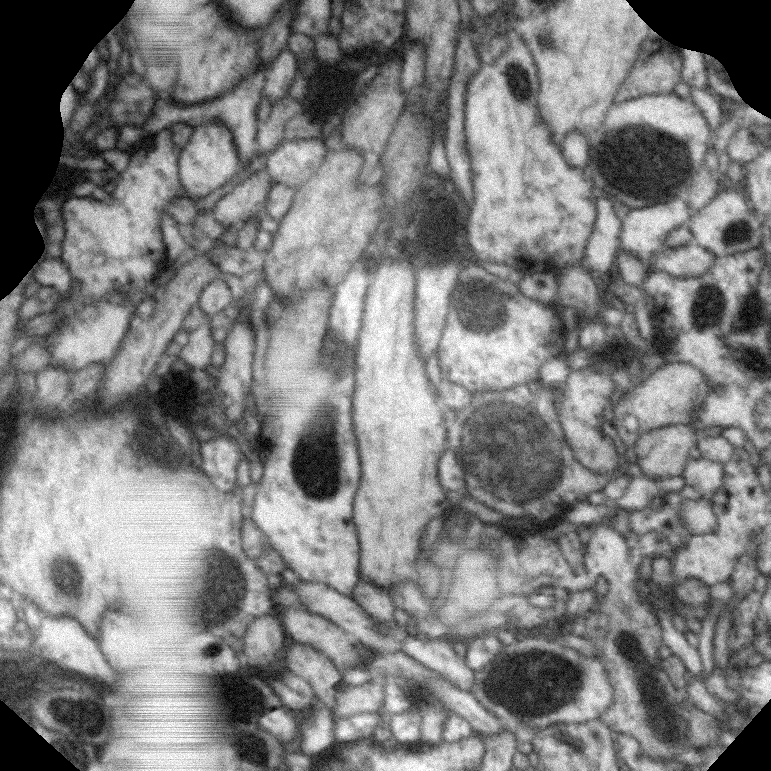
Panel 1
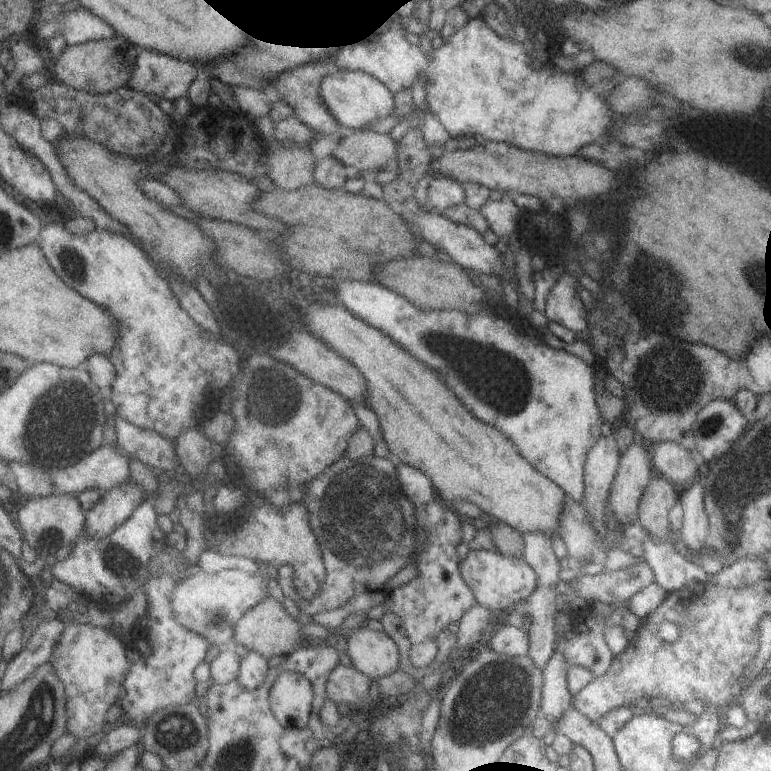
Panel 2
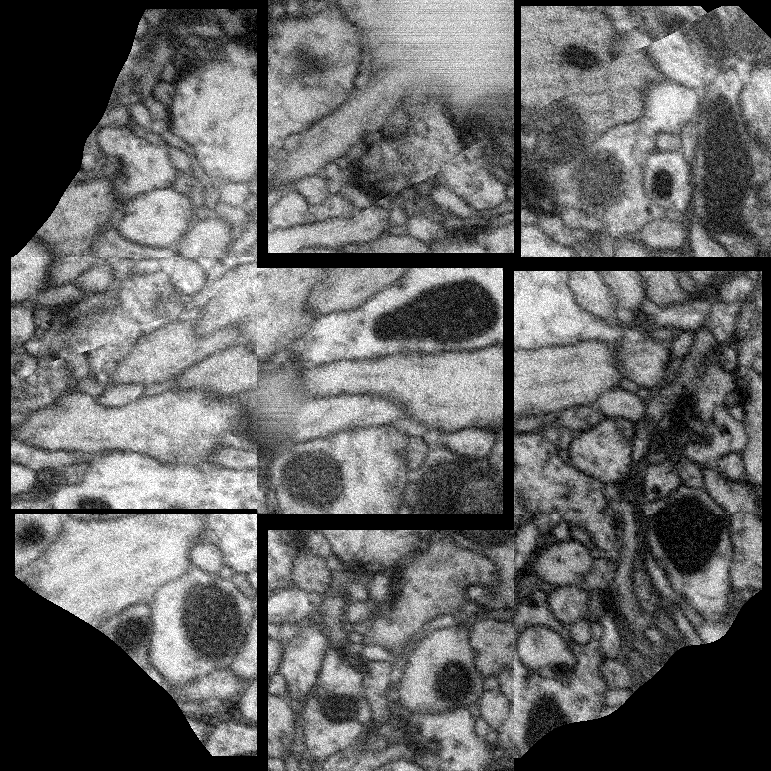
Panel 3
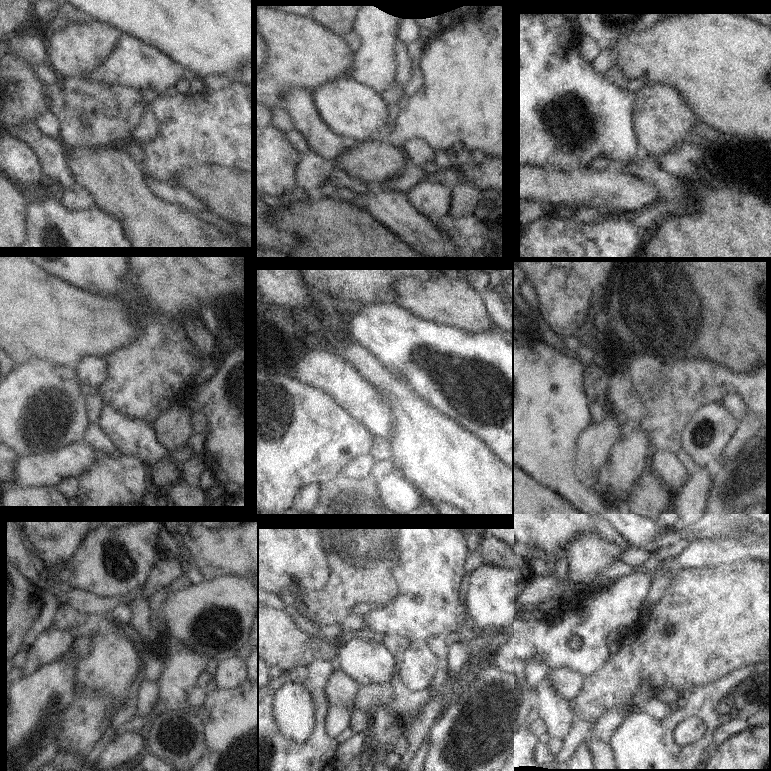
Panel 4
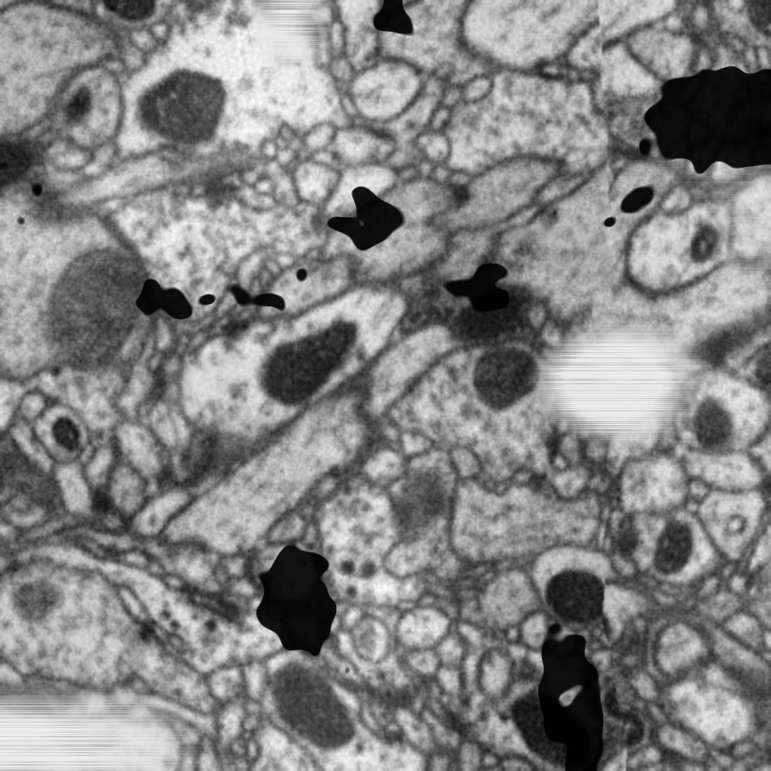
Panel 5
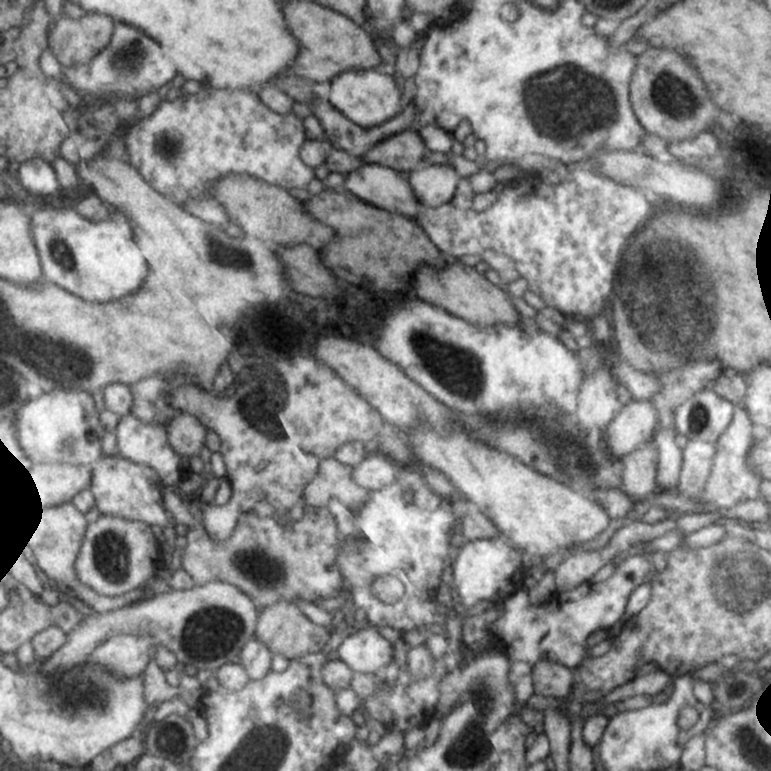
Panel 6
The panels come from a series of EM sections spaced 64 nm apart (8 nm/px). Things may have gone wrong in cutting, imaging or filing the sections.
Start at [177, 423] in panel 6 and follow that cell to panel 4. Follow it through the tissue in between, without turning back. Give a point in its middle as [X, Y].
[174, 430]

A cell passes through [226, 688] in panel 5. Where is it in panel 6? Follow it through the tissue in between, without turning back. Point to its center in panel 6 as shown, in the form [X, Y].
[551, 680]

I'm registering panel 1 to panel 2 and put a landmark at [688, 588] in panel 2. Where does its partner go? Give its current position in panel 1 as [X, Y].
[319, 751]

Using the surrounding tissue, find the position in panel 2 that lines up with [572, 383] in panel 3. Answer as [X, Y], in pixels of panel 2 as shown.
[522, 509]

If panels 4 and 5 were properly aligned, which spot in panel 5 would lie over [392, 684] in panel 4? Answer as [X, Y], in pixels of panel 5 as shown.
[396, 654]

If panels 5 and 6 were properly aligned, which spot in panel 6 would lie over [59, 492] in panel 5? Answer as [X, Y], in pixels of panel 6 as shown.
[710, 477]

